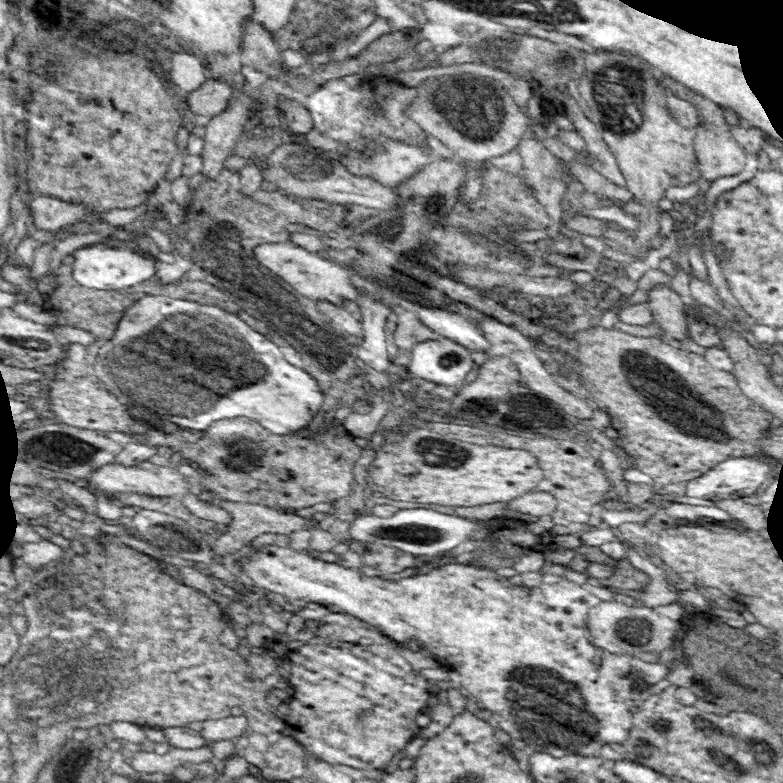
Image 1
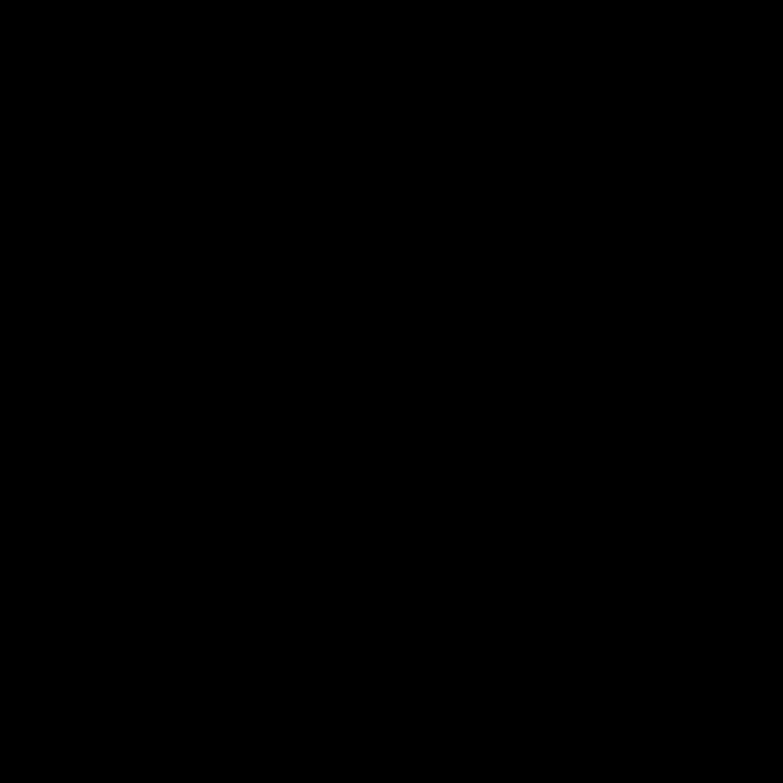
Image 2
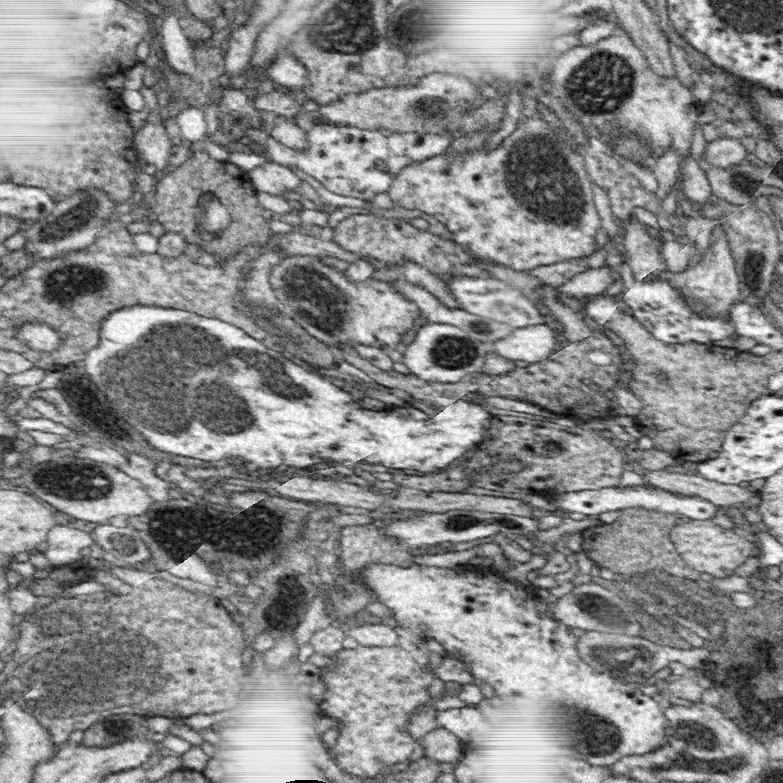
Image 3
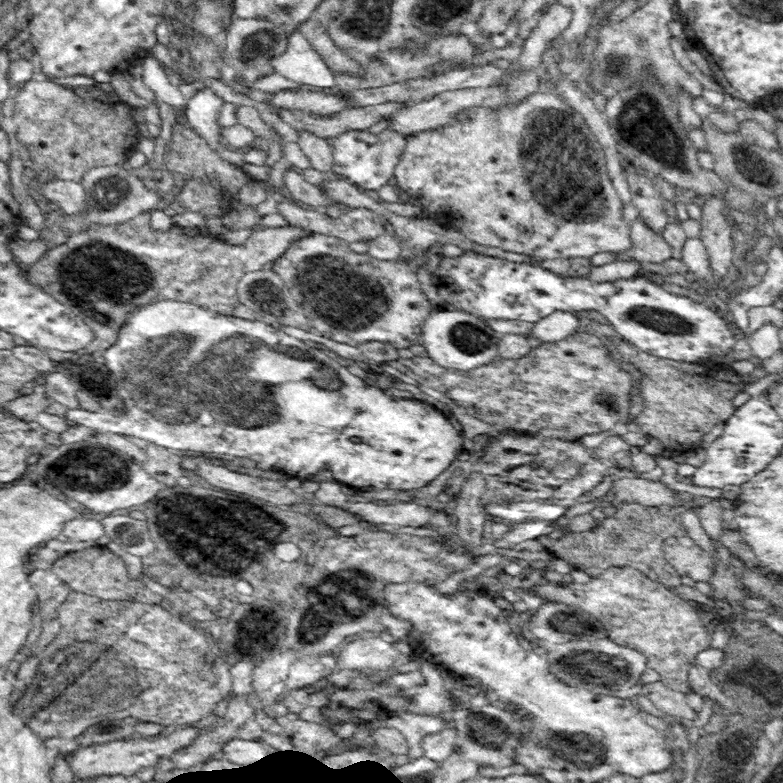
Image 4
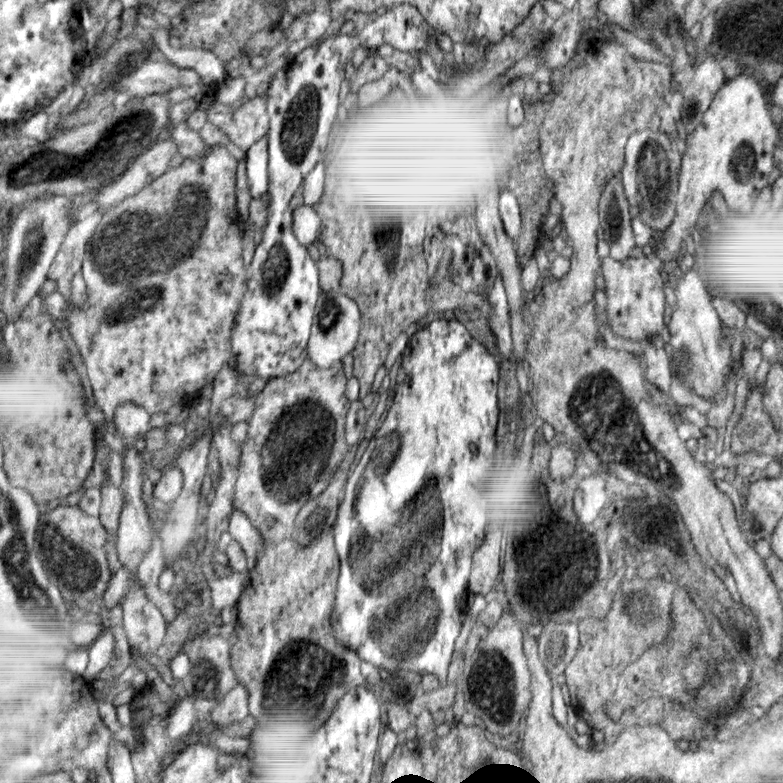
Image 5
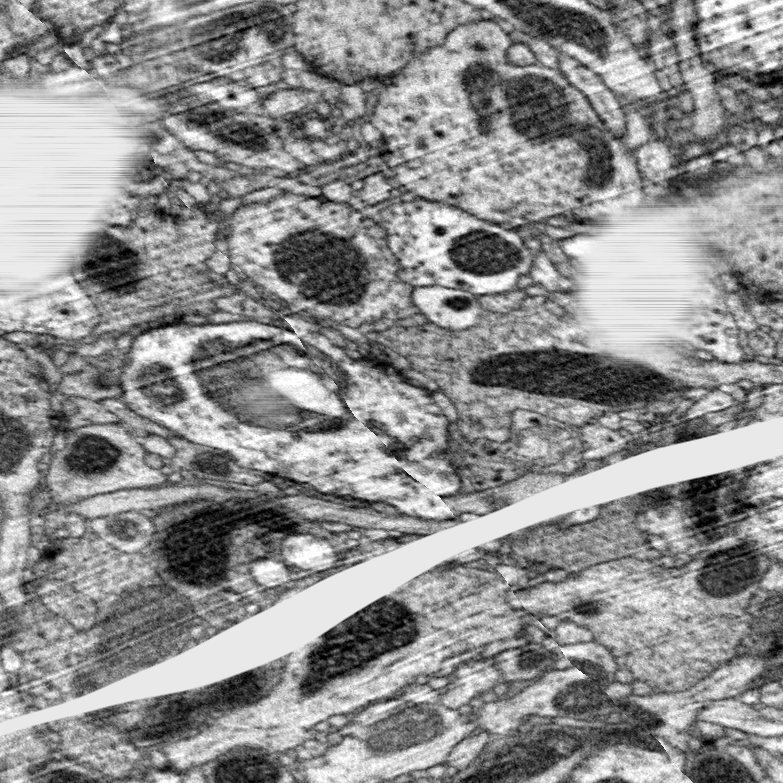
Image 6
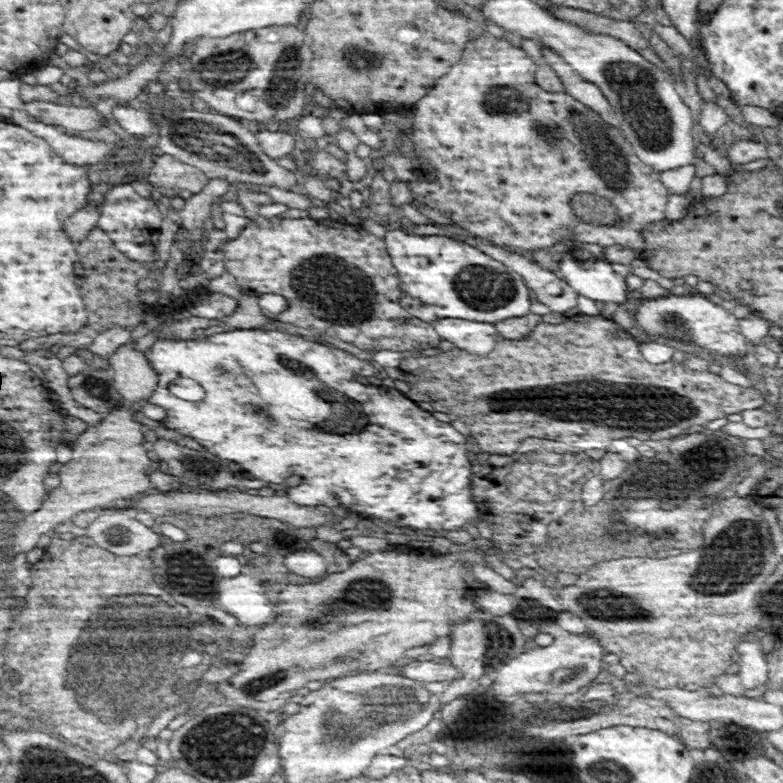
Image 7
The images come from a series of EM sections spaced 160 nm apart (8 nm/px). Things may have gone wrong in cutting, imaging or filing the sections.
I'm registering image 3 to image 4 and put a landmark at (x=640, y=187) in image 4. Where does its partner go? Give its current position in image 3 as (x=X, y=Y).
(x=626, y=197)

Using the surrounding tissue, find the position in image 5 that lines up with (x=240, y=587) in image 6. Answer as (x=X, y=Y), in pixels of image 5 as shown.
(x=609, y=527)

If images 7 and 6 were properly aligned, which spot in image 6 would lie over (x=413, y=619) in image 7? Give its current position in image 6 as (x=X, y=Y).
(x=429, y=646)

